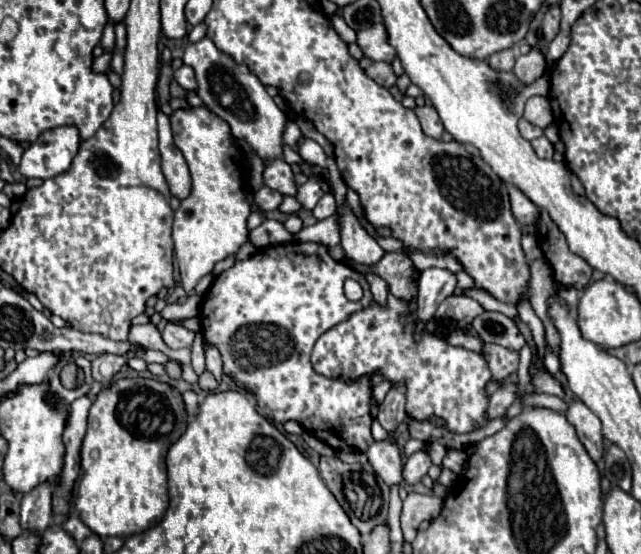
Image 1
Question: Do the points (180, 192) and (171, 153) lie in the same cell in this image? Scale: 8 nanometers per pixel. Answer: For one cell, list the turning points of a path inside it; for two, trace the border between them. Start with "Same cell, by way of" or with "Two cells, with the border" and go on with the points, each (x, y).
Same cell, by way of (173, 179)

